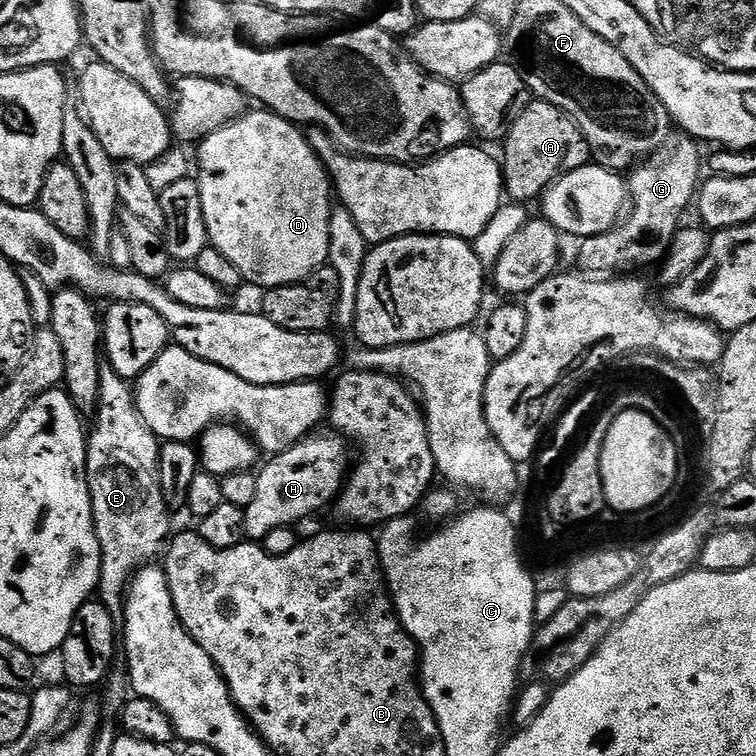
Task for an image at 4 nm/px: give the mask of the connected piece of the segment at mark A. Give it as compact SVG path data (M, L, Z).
M533 99L526 106L526 110L508 131L503 144L504 190L516 202L539 201L554 181L586 166L592 160L592 150L582 130L562 109L545 100Z

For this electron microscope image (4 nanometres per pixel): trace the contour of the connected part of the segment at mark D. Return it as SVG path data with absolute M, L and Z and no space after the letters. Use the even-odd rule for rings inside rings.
M267 110L256 111L260 112L249 111L232 124L226 125L222 130L218 130L207 136L206 139L199 141L200 176L198 175L198 183L202 194L202 214L206 222L211 247L222 250L222 254L226 254L226 258L230 258L230 262L234 262L234 266L238 266L238 270L244 275L245 281L249 285L251 283L257 284L260 290L267 290L302 282L308 276L314 275L319 268L328 264L330 218L334 207L334 189L332 187L332 177L329 176L327 168L320 161L320 155L312 149L312 144L305 133L292 121L284 120L274 112Z

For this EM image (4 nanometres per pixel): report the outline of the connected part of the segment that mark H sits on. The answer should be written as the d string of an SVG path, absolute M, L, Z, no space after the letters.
M331 434L332 436L328 437L316 435L309 435L293 448L275 453L269 459L272 461L264 469L259 469L256 477L258 487L254 499L250 502L250 506L243 508L244 517L246 518L244 535L249 541L263 542L266 534L270 534L270 530L299 525L299 520L314 515L323 504L331 505L336 497L340 495L350 475L350 460L348 464L349 441L339 434Z

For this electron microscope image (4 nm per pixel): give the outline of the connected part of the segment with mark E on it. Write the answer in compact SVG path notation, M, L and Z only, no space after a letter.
M111 367L100 369L101 386L99 407L94 412L96 429L91 429L88 442L88 489L92 499L92 517L100 543L100 582L98 600L109 612L123 613L128 585L137 571L151 565L152 560L165 551L170 540L168 515L170 509L164 501L164 487L160 485L161 441L146 426L136 405L134 388Z

